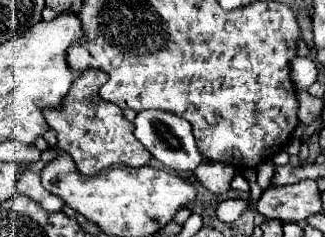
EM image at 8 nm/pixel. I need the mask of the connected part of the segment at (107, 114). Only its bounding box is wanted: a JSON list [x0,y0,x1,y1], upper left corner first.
[43,68,151,176]

